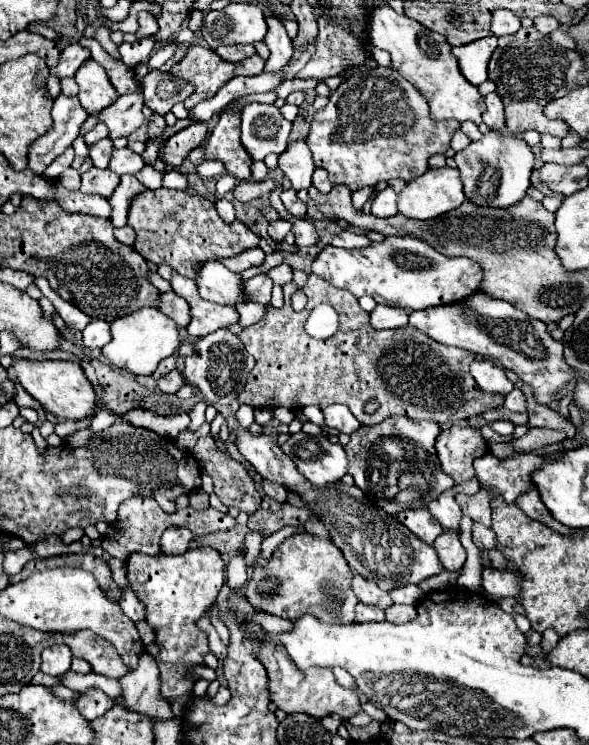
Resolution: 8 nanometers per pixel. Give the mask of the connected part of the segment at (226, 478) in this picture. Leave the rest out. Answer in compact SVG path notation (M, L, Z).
M206 436L206 438L200 438L194 446L194 458L200 462L200 472L202 474L208 474L212 480L214 480L214 494L220 498L220 502L226 506L226 508L238 508L240 512L246 512L246 514L254 514L256 510L260 510L260 502L262 502L262 496L260 492L256 490L256 484L254 480L250 478L250 474L246 472L246 468L236 462L234 458L226 456L224 452L220 452L214 444L214 438L212 436Z

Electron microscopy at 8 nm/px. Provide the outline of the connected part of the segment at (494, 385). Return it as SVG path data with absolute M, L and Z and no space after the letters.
M474 360L470 364L470 372L484 392L508 394L512 390L512 382L494 360Z

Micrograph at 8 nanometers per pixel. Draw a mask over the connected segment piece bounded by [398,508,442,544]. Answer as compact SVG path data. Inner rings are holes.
M426 508L404 510L398 514L398 520L426 544L432 544L442 534L440 524L436 524L436 520L432 520L432 514Z

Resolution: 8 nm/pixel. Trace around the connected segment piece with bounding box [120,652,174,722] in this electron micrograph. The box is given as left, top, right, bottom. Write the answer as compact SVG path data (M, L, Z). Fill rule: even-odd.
M149 653L140 655L138 668L120 680L122 706L130 712L140 712L152 720L174 720L174 712L160 696L160 674L155 658Z

